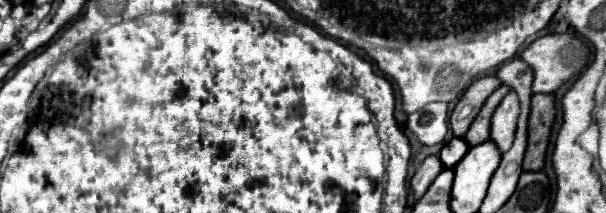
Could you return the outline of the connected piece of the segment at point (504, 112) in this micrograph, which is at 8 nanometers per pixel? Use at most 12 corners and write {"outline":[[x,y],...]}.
{"outline":[[510,92],[492,116],[490,138],[500,152],[514,142],[520,112]]}

